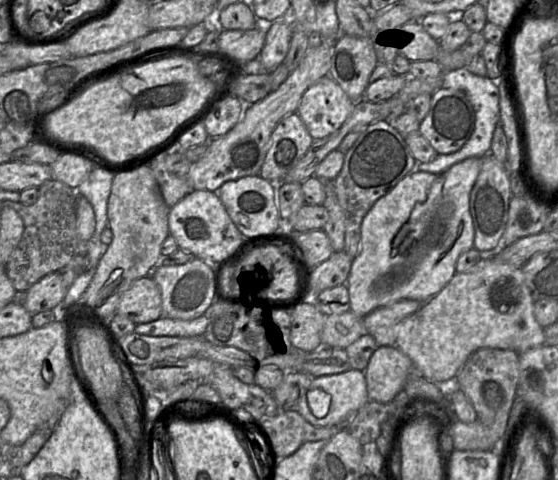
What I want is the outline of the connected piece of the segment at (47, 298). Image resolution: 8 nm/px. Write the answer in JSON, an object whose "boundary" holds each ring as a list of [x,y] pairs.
{"boundary":[[[58,272],[49,273],[26,291],[27,299],[23,307],[32,316],[42,311],[56,310],[68,288]]]}

